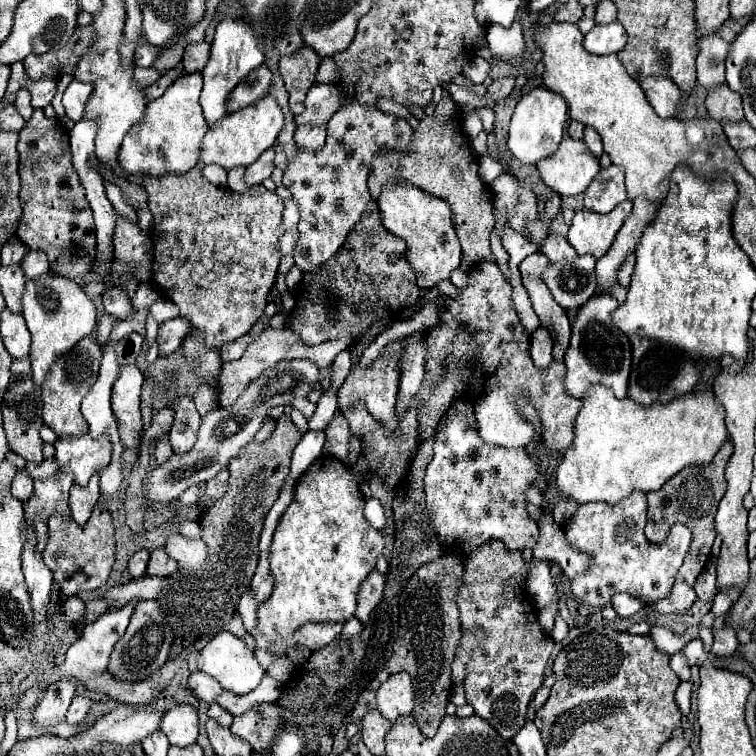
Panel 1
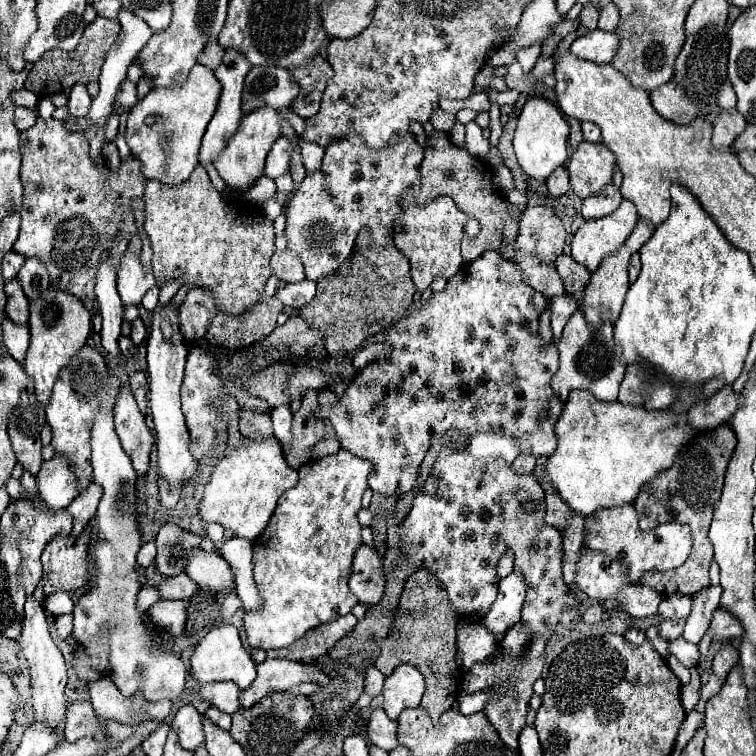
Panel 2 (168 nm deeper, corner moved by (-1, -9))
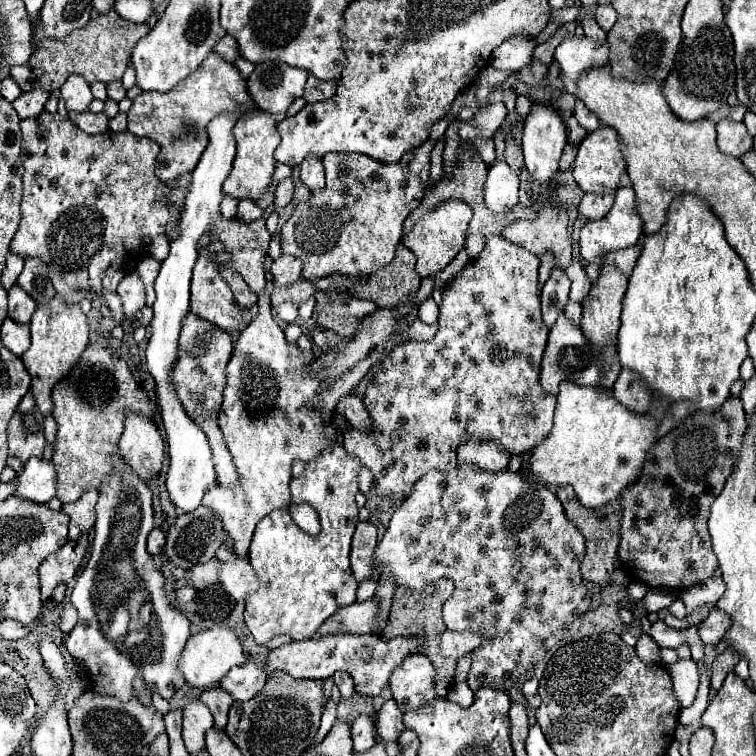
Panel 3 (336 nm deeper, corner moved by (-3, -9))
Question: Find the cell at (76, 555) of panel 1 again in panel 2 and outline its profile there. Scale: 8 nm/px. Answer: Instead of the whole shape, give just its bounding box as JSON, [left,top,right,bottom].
[42,529,90,595]

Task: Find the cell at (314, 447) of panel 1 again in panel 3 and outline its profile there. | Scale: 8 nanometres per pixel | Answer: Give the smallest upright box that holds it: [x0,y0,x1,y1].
[202,301,372,557]

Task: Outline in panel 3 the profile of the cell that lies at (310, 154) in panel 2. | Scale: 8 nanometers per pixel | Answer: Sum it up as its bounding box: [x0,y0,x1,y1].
[300,157,324,191]

